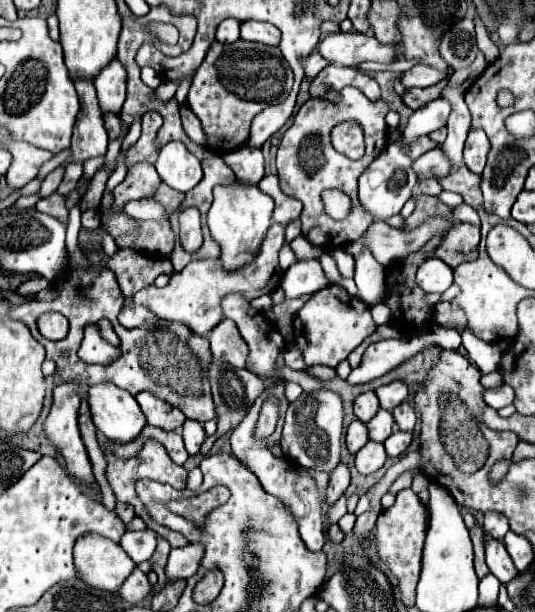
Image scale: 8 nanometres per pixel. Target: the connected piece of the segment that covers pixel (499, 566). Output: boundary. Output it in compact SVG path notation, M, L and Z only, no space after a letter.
M491 539L485 545L485 559L487 559L487 567L489 571L503 583L507 585L511 579L517 577L517 569L509 557L509 553L505 551L505 545L497 539Z

